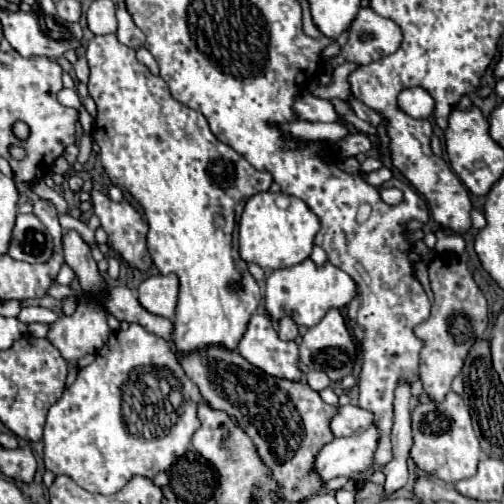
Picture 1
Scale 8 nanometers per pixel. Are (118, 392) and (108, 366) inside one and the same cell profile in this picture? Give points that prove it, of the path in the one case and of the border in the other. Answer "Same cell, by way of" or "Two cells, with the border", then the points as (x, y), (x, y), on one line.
Same cell, by way of (108, 380)

